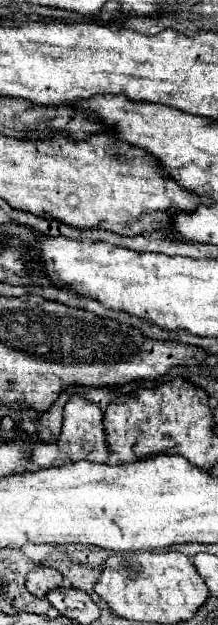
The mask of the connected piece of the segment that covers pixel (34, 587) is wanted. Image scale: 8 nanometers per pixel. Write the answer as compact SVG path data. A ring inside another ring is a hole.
M36 566L28 576L26 576L26 588L30 594L36 598L46 598L50 590L56 590L64 584L64 578L58 570L48 568L48 566Z

